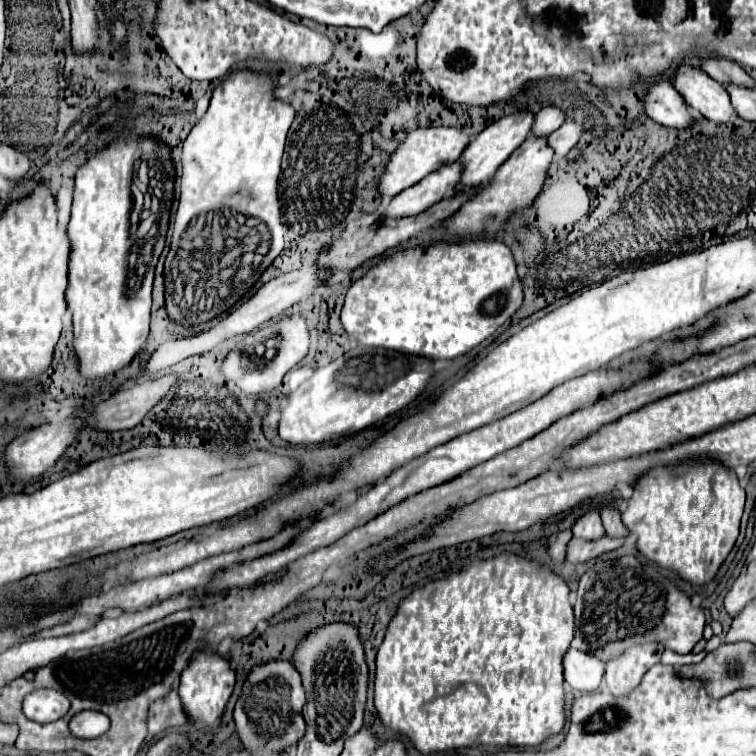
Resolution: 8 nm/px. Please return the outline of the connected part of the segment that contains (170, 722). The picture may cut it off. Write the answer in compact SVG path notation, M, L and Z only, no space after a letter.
M172 691L170 695L158 699L150 705L148 739L156 739L162 731L172 729L172 727L182 727L182 725L186 725L186 715L182 711L176 691Z

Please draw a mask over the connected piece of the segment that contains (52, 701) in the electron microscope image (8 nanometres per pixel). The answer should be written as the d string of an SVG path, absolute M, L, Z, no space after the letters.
M36 689L24 697L22 711L28 719L38 723L50 723L62 719L70 709L70 701L56 693L56 689Z

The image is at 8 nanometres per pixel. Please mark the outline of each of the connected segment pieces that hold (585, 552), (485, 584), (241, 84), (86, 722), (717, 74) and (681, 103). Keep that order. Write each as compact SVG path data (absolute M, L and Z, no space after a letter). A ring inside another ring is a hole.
M602 537L598 541L582 541L582 539L570 539L568 551L566 551L566 561L568 563L586 563L592 561L608 551L614 551L622 547L622 539L610 539Z
M504 553L500 557L478 561L466 569L434 581L420 591L410 593L398 607L398 613L388 625L386 637L378 649L376 657L376 679L374 679L374 707L378 711L380 723L384 729L400 733L412 741L418 753L430 755L448 749L460 747L538 747L548 737L564 731L566 713L564 713L564 669L562 657L566 655L574 635L574 611L568 603L568 585L548 569L542 569L534 561Z
M234 71L214 89L206 115L192 127L182 147L180 203L174 219L172 243L182 237L182 231L186 231L186 225L190 225L194 217L232 207L242 215L258 217L268 225L272 245L266 255L266 267L282 253L284 225L278 201L278 177L294 109L292 105L278 101L272 89L274 85L268 77L250 71Z
M82 711L70 721L70 731L82 739L98 737L106 733L108 727L110 727L110 719L100 711Z
M706 59L702 61L702 69L722 85L742 85L746 89L754 87L754 79L736 63L726 59Z
M664 79L650 87L644 103L646 113L660 125L668 125L672 129L690 129L690 125L696 121L696 115L688 109L684 97L680 97Z

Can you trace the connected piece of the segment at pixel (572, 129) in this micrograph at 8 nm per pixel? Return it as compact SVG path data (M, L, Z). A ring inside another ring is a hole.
M566 121L560 129L556 129L550 137L548 137L548 145L554 149L554 153L558 157L566 157L568 151L578 143L580 139L580 125L576 121Z

